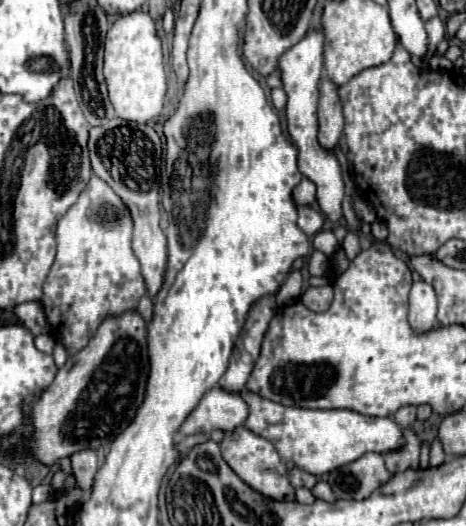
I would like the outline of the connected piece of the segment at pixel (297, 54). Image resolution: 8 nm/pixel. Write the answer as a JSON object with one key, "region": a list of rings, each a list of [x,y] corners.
{"region":[[[320,31],[308,33],[296,47],[288,49],[280,59],[280,73],[284,91],[288,95],[286,105],[286,121],[288,121],[288,133],[292,141],[298,147],[298,169],[304,177],[308,177],[318,193],[318,206],[320,212],[330,219],[338,221],[342,217],[342,199],[344,199],[344,181],[342,181],[342,167],[334,155],[334,151],[324,149],[318,139],[318,119],[316,119],[316,105],[318,105],[318,81],[322,75],[322,45],[324,37]]]}

